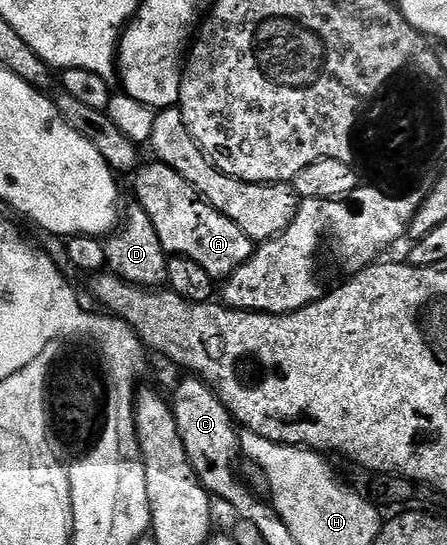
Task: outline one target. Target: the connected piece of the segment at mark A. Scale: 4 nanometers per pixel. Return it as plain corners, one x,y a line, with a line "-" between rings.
157,161
139,166
134,179
134,195
137,206
142,207
152,217
152,226
156,228
156,237
160,237
160,245
164,245
167,256
183,255
196,265
200,265
215,281
225,281
230,278
244,261
253,257
256,244
253,239
236,225
236,221
228,221
224,213
212,209
212,205
204,202
176,173
176,169
168,169
168,165

